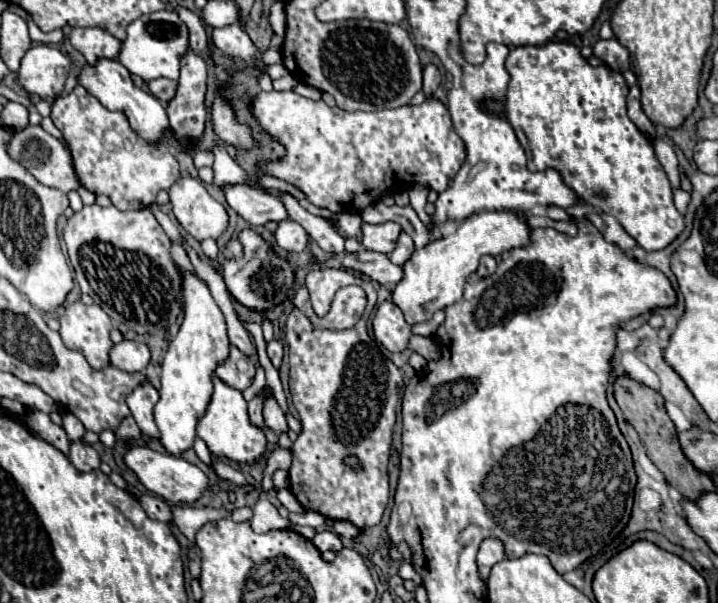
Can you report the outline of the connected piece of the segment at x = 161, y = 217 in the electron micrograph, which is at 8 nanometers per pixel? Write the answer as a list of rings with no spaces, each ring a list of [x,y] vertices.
[[[152,205],[150,207],[150,211],[156,215],[156,219],[158,219],[158,223],[162,225],[162,229],[166,231],[166,235],[172,239],[172,243],[176,243],[176,245],[182,245],[182,235],[180,235],[180,231],[178,231],[178,227],[160,211],[160,207],[158,205]]]

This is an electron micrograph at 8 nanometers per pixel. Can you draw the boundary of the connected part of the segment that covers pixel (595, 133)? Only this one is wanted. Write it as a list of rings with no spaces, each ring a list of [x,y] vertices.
[[[560,41],[516,47],[506,59],[506,69],[510,73],[510,85],[502,107],[520,145],[526,149],[528,169],[558,169],[566,185],[582,195],[580,199],[586,205],[608,215],[616,215],[620,225],[638,241],[642,249],[660,251],[668,247],[684,231],[684,217],[674,207],[670,181],[654,155],[650,139],[626,115],[628,85],[624,77],[604,65],[588,65],[578,47]]]

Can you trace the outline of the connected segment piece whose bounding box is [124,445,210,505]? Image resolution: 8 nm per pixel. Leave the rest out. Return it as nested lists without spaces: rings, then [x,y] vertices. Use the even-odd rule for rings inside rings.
[[[132,445],[132,449],[126,453],[124,461],[152,493],[170,501],[172,505],[192,505],[194,501],[198,501],[204,495],[204,491],[208,489],[208,483],[210,483],[206,473],[200,471],[196,465],[188,463],[186,459],[174,457],[168,453],[158,453],[146,445]]]

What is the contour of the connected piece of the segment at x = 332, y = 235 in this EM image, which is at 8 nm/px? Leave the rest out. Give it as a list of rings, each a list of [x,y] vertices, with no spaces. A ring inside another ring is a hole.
[[[280,195],[280,199],[286,201],[286,209],[290,209],[290,217],[306,229],[310,239],[316,241],[320,245],[320,249],[324,249],[326,253],[332,253],[332,255],[346,253],[344,251],[344,237],[340,233],[336,233],[326,219],[316,217],[316,215],[308,213],[306,209],[302,209],[292,195]]]

